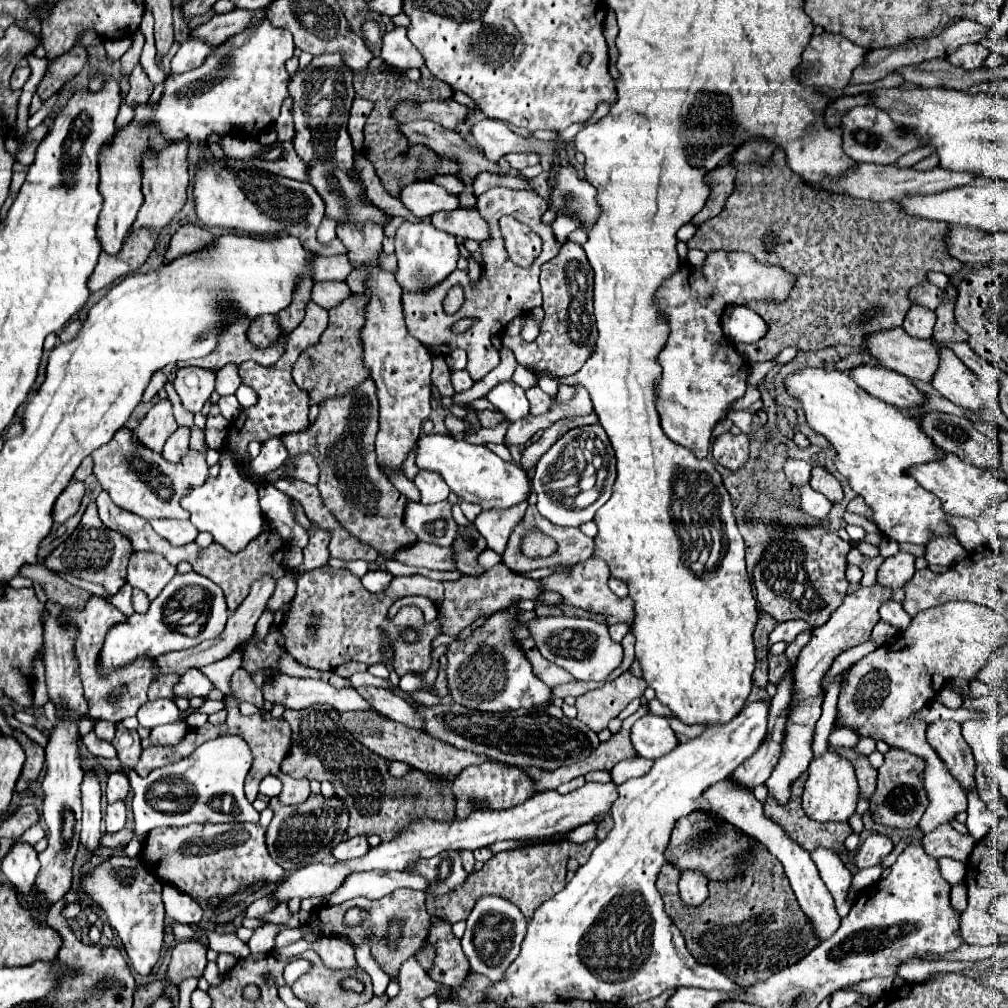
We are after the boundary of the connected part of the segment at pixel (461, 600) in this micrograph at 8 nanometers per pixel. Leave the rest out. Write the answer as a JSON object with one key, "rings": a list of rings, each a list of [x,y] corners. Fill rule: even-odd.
{"rings":[[[496,564],[492,570],[480,576],[462,576],[458,580],[444,580],[444,602],[440,606],[440,632],[456,638],[464,628],[472,626],[478,618],[490,616],[498,610],[510,608],[520,600],[538,600],[544,592],[532,578],[510,572],[504,564]]]}

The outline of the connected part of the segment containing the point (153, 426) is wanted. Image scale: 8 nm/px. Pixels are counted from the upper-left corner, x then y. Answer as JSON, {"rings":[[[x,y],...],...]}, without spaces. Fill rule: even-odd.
{"rings":[[[168,398],[164,400],[158,400],[154,404],[154,408],[142,418],[140,426],[136,428],[136,438],[156,450],[156,452],[162,452],[162,446],[166,442],[166,438],[178,428],[176,420],[174,420],[174,414],[172,414],[172,402]]]}

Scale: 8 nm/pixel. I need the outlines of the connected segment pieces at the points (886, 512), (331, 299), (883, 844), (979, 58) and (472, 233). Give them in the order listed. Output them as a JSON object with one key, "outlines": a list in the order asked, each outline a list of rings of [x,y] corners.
{"outlines":[[[[804,366],[784,378],[786,392],[802,406],[804,416],[808,420],[808,426],[822,434],[836,450],[836,468],[842,476],[848,478],[854,492],[858,492],[866,504],[874,510],[874,522],[882,530],[884,536],[894,538],[896,542],[912,542],[912,544],[926,544],[930,534],[952,534],[952,528],[944,522],[944,510],[940,500],[924,490],[910,474],[912,464],[922,464],[928,460],[938,460],[940,450],[932,444],[932,440],[922,432],[916,418],[906,414],[904,410],[898,410],[874,396],[870,396],[866,390],[860,390],[856,382],[846,372],[840,370],[826,370],[816,366]]],[[[316,282],[312,288],[312,301],[324,309],[330,310],[350,294],[351,291],[345,282]]],[[[874,832],[874,834],[870,834],[870,836],[862,842],[858,854],[854,856],[854,864],[856,864],[858,868],[876,866],[882,858],[886,858],[886,856],[892,852],[892,848],[894,848],[894,842],[892,842],[890,836],[886,836],[886,834],[876,834],[876,832]]],[[[964,44],[948,58],[948,62],[954,64],[954,66],[960,66],[964,70],[976,70],[980,66],[986,66],[988,56],[990,56],[990,50],[986,46],[982,46],[982,44]]],[[[456,208],[450,212],[436,212],[430,216],[434,228],[460,238],[472,238],[482,242],[488,238],[488,224],[476,208]]]]}

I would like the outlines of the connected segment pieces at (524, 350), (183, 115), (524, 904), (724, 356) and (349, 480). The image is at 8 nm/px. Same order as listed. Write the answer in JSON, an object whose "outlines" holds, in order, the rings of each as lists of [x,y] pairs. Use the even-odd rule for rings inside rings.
{"outlines":[[[[566,242],[558,256],[542,266],[540,274],[542,294],[544,294],[544,322],[540,334],[534,342],[510,338],[504,334],[502,346],[512,350],[518,364],[534,366],[548,372],[552,378],[564,378],[576,374],[580,366],[592,356],[592,346],[596,346],[596,318],[592,318],[592,266],[580,244]]],[[[268,20],[252,22],[244,34],[218,44],[202,66],[184,74],[170,74],[158,102],[134,106],[134,120],[116,130],[112,146],[100,150],[100,194],[104,196],[104,208],[100,212],[98,238],[104,252],[120,252],[142,206],[140,162],[144,162],[144,154],[164,150],[168,142],[206,142],[212,134],[244,134],[248,138],[264,134],[264,130],[276,124],[282,102],[288,96],[290,74],[284,64],[292,54],[294,42],[288,30],[280,30]]],[[[554,842],[554,844],[540,844],[540,846],[530,846],[530,848],[520,848],[520,850],[506,850],[494,854],[484,866],[476,872],[472,872],[462,888],[456,892],[450,892],[446,896],[434,898],[428,896],[426,908],[432,916],[438,916],[450,924],[458,920],[466,920],[468,914],[472,912],[472,906],[476,904],[476,898],[482,898],[486,894],[494,894],[500,898],[506,898],[514,902],[526,918],[532,918],[536,908],[552,898],[556,892],[560,892],[566,884],[566,862],[568,858],[574,858],[576,846],[572,842]]],[[[712,252],[706,258],[706,264],[702,270],[694,270],[690,264],[680,266],[680,270],[664,282],[664,290],[658,292],[660,306],[664,308],[668,320],[670,320],[670,336],[660,352],[658,360],[662,364],[662,380],[658,384],[658,412],[660,412],[660,424],[664,434],[677,444],[688,448],[696,458],[706,458],[711,447],[712,428],[718,420],[726,418],[726,412],[730,404],[744,396],[746,392],[746,376],[748,376],[748,364],[744,358],[732,350],[732,344],[728,338],[724,338],[720,328],[720,316],[724,306],[728,304],[746,304],[750,300],[772,300],[782,302],[790,288],[794,284],[794,278],[784,272],[778,266],[768,266],[758,260],[754,260],[746,252]]],[[[372,378],[350,390],[342,398],[320,402],[322,412],[306,432],[282,436],[288,450],[288,460],[300,454],[312,454],[320,466],[320,484],[324,506],[334,514],[354,538],[374,546],[380,556],[388,558],[394,550],[418,542],[418,538],[402,526],[402,514],[408,498],[400,494],[384,476],[376,462],[376,432],[378,432],[378,402]],[[292,438],[292,444],[290,444]]]]}

